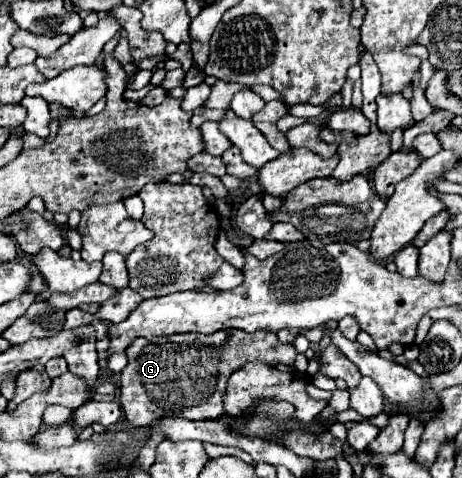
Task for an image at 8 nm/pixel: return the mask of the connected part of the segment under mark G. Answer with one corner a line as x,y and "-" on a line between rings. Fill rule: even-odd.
220,329
220,331
212,333
212,335
204,335
204,333
176,333
176,335
172,335
172,337
156,337
156,341
148,341
146,337
144,337
144,339
138,337
138,339
134,341
134,345
126,349
128,365
126,365
126,367
122,369
122,373
120,373
120,405
122,405
122,411
124,411
124,415
126,415
126,419
128,419
128,423
130,423
132,427
146,427
146,425
150,425
152,421
156,421
156,419
160,419
160,417
186,417
186,415
188,415
188,419
220,419
220,417
224,415
224,391
226,391
226,383
228,383
228,377
230,377
236,369
244,367
244,365
250,363
250,361
262,361
262,363
272,365
272,367
276,367
276,365
292,367
296,355
298,355
298,353
296,353
294,345
282,345
282,343
278,341
276,333
268,333
268,331
244,333
242,329

